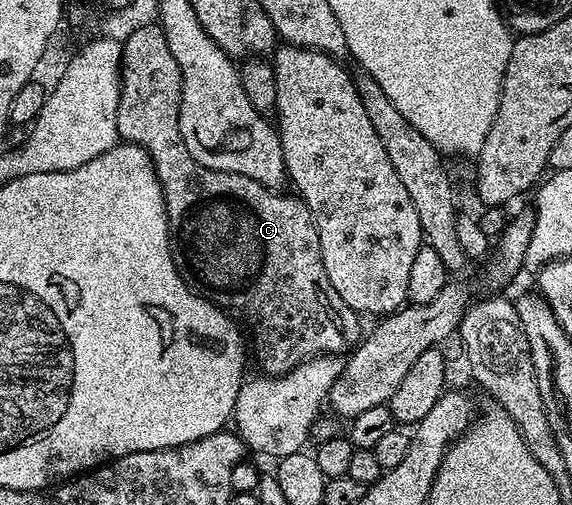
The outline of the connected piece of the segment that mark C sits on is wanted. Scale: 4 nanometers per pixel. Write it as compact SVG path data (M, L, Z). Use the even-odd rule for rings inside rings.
M160 24L141 25L138 29L133 29L129 33L129 38L124 38L121 47L121 94L119 95L119 111L117 112L117 135L122 142L130 145L138 145L147 151L147 155L152 159L153 166L157 172L157 178L163 191L165 200L165 214L169 220L169 231L172 237L171 248L173 250L173 262L177 264L177 270L181 272L181 277L190 289L200 297L205 297L218 305L220 309L232 311L240 320L245 320L244 328L249 328L248 336L253 336L251 353L257 356L257 361L261 364L260 372L270 377L282 377L285 373L292 371L296 365L303 364L304 361L313 357L325 354L345 355L350 352L360 342L363 336L361 329L362 318L347 303L343 303L339 291L331 287L331 279L327 279L327 267L323 267L323 251L319 251L319 231L315 227L315 219L311 211L301 200L300 196L284 197L286 194L281 191L274 191L255 183L255 179L247 179L243 175L234 173L224 173L208 169L199 164L183 143L181 132L179 131L179 107L181 106L181 72L179 63L175 61L175 55L171 55L171 47L167 47L167 39L163 35Z

